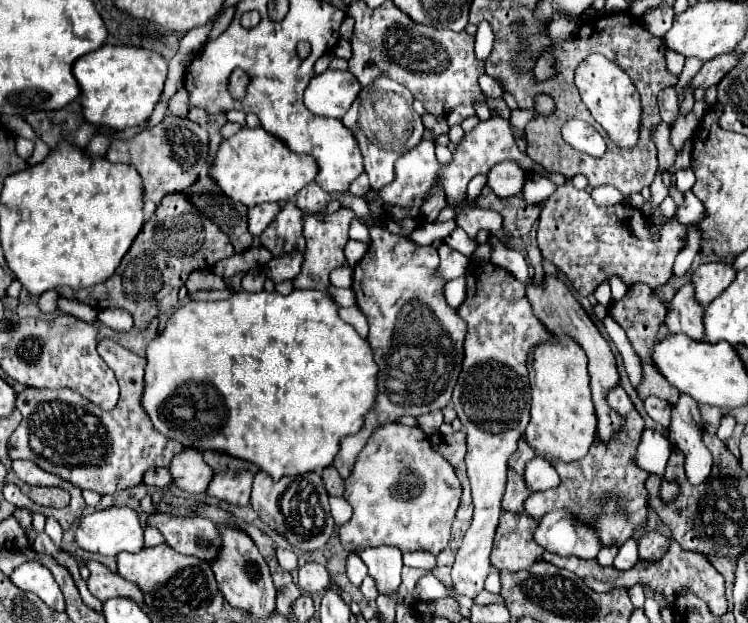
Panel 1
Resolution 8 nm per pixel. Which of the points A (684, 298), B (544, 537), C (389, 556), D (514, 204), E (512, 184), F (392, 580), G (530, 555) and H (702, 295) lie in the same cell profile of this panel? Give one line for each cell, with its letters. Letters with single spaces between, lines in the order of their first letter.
A
B
C F
D
E
G
H

